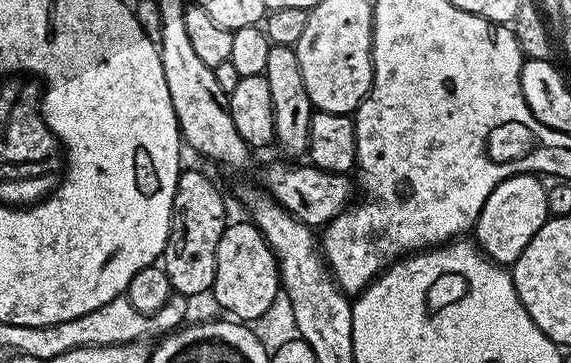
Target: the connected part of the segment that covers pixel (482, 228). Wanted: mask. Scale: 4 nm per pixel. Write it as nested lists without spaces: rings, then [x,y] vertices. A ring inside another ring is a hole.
[[[536,174],[511,176],[494,186],[490,198],[486,198],[480,217],[476,220],[474,243],[495,264],[511,266],[522,254],[522,250],[530,246],[530,238],[542,230],[549,218],[548,188],[545,181]]]

